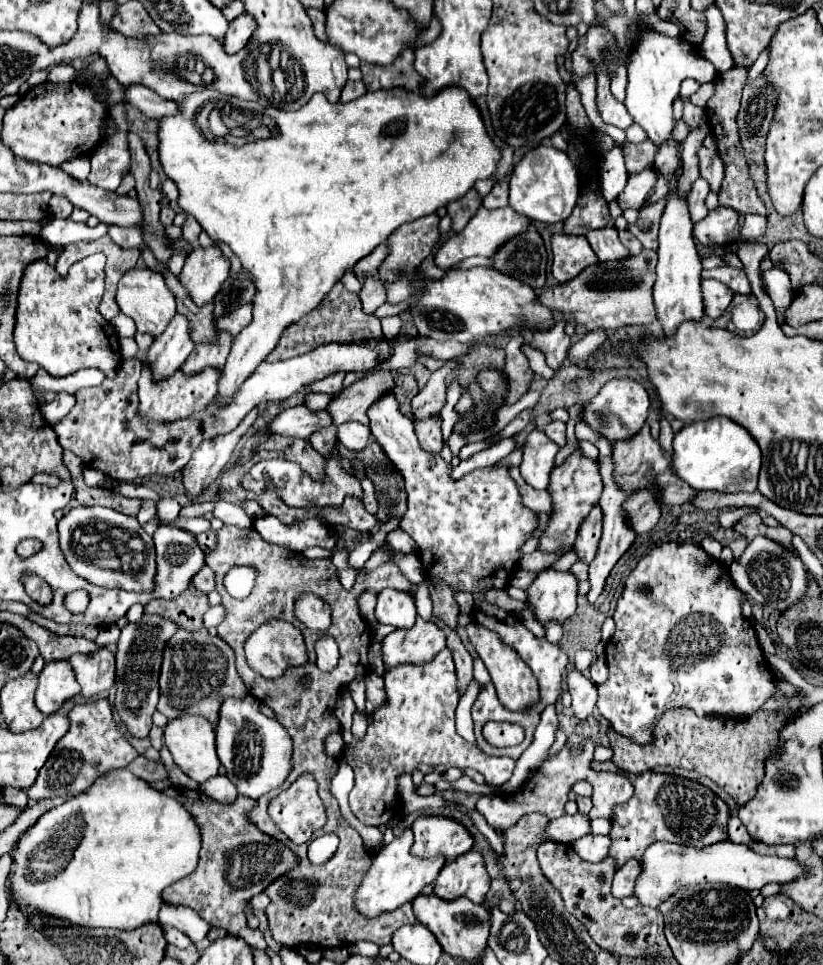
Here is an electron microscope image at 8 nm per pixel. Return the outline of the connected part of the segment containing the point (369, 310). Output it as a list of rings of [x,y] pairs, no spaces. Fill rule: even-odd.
[[[369,278],[369,280],[363,282],[363,288],[359,292],[359,298],[361,298],[361,304],[363,304],[365,314],[371,316],[381,304],[385,304],[385,288],[375,278]]]

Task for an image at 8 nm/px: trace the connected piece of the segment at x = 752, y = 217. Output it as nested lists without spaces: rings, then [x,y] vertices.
[[[745,214],[745,222],[741,228],[741,234],[745,240],[757,240],[765,232],[765,216],[761,214]]]

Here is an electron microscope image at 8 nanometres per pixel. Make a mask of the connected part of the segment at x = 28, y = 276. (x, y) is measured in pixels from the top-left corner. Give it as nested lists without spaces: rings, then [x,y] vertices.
[[[93,254],[75,262],[65,278],[61,278],[47,260],[33,262],[33,266],[25,268],[25,278],[21,278],[21,290],[17,296],[17,326],[13,330],[15,346],[21,358],[27,362],[37,362],[51,376],[67,376],[81,368],[99,368],[107,374],[107,378],[115,376],[115,370],[121,362],[119,336],[113,324],[99,314],[99,302],[103,298],[103,268],[103,254]]]

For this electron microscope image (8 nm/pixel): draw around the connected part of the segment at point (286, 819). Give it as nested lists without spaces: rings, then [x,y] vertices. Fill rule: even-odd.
[[[303,774],[277,798],[273,798],[269,804],[269,814],[295,844],[307,842],[315,830],[323,828],[325,808],[317,796],[317,784],[311,774]],[[303,816],[309,816],[309,826],[303,822]]]

